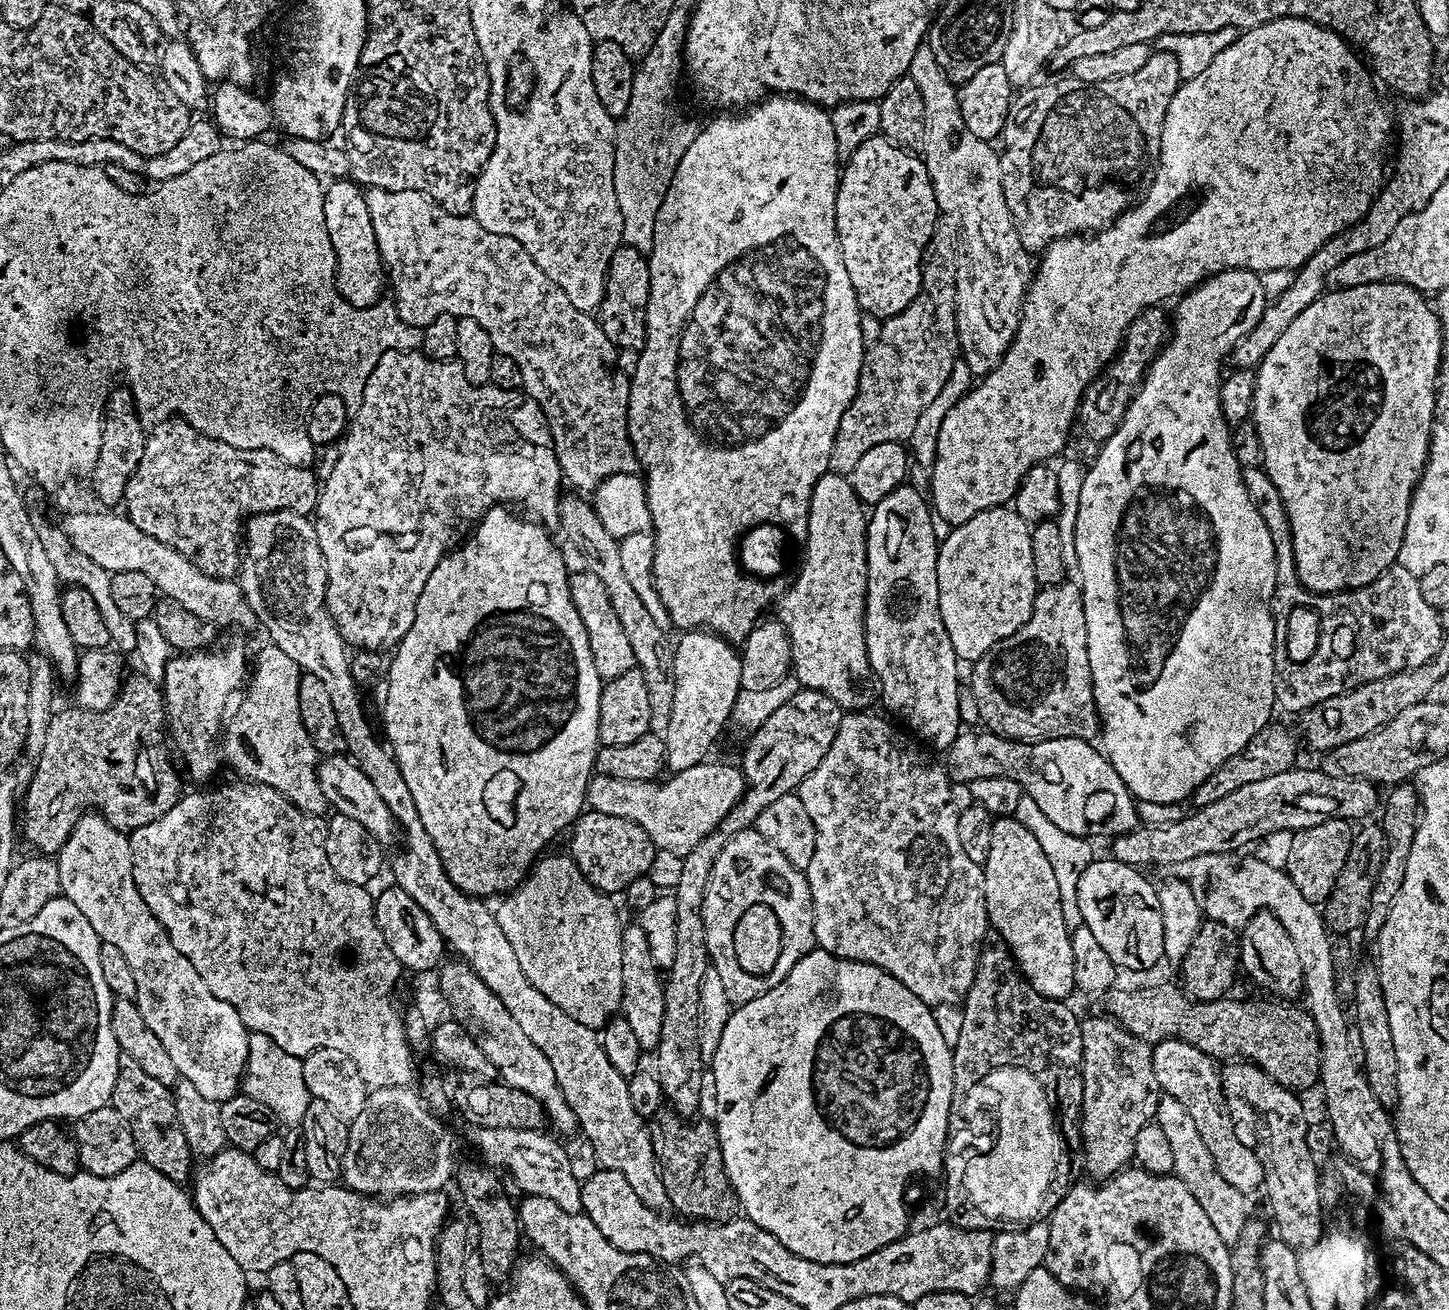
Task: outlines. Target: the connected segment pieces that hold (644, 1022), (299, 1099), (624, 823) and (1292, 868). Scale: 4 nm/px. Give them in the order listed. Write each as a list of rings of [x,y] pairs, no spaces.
[[[638,922],[623,925],[622,934],[622,1018],[634,1030],[638,1046],[642,1050],[654,1050],[662,1034],[662,1010],[664,1009],[664,982],[647,941],[646,932]]]
[[[251,1033],[248,1037],[248,1065],[244,1067],[242,1081],[243,1095],[254,1098],[268,1107],[269,1112],[284,1126],[300,1126],[308,1104],[313,1099],[306,1090],[306,1078],[302,1078],[303,1059],[294,1054],[286,1054],[266,1034]]]
[[[585,810],[571,825],[572,861],[582,870],[582,874],[599,892],[609,894],[623,893],[635,879],[648,875],[651,863],[657,854],[657,847],[652,843],[650,834],[626,818],[614,818],[601,812]]]
[[[1344,818],[1326,819],[1291,833],[1286,871],[1294,886],[1298,886],[1302,898],[1306,898],[1311,904],[1323,905],[1330,890],[1334,890],[1334,881],[1338,879],[1342,865],[1346,863],[1346,854],[1350,850],[1353,835],[1353,825]]]

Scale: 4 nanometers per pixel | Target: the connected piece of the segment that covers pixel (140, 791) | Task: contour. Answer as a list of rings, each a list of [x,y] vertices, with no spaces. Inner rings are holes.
[[[138,674],[123,681],[120,686],[120,693],[114,698],[114,702],[106,710],[95,712],[83,706],[75,706],[76,708],[64,708],[53,712],[50,718],[50,724],[46,728],[45,740],[39,748],[36,757],[36,769],[32,772],[32,777],[28,780],[28,789],[26,787],[22,792],[22,840],[40,854],[56,854],[59,853],[60,847],[70,838],[70,834],[74,830],[74,826],[80,821],[81,816],[85,815],[89,810],[99,814],[103,820],[110,822],[110,826],[114,826],[120,832],[125,834],[133,832],[138,826],[146,826],[146,822],[154,822],[158,818],[162,818],[162,814],[166,814],[176,803],[179,802],[182,789],[180,789],[180,776],[176,773],[176,768],[172,765],[172,760],[168,756],[160,753],[160,747],[163,746],[164,740],[166,744],[166,709],[164,707],[164,693],[161,685],[157,681],[150,679],[145,674]]]

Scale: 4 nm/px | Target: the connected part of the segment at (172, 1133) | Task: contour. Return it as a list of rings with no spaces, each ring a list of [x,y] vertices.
[[[126,1055],[120,1057],[118,1078],[114,1078],[114,1094],[110,1105],[122,1118],[126,1118],[126,1126],[134,1134],[136,1151],[139,1159],[149,1164],[158,1174],[167,1180],[183,1185],[184,1179],[191,1177],[194,1172],[194,1157],[190,1146],[186,1146],[186,1134],[182,1134],[182,1126],[178,1126],[178,1114],[174,1110],[172,1088],[158,1082],[142,1070],[134,1062],[134,1058]]]

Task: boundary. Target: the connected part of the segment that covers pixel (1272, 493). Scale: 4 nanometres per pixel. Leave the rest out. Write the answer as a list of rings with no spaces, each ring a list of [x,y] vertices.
[[[1263,467],[1243,469],[1244,485],[1246,494],[1250,494],[1250,502],[1258,506],[1258,514],[1262,514],[1262,522],[1270,530],[1276,552],[1276,572],[1274,594],[1271,595],[1272,621],[1274,622],[1274,638],[1278,646],[1285,642],[1285,632],[1287,616],[1296,606],[1305,605],[1310,596],[1307,589],[1297,578],[1296,563],[1294,562],[1292,531],[1289,530],[1289,518],[1284,509],[1282,498],[1278,494],[1278,486],[1270,482],[1270,478],[1265,474]]]

